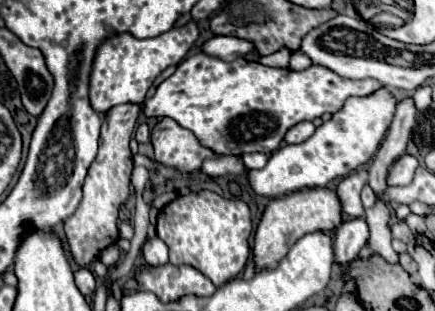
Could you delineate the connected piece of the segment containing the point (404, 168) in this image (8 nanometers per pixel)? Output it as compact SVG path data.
M401 155L387 173L387 185L389 187L403 187L413 181L413 173L417 169L417 159L413 155Z

